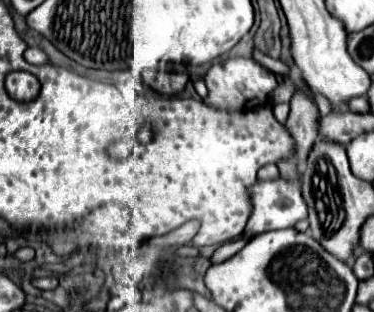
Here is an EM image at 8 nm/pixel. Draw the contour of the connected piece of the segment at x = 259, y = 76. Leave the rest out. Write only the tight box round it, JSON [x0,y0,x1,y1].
[205,57,277,111]

